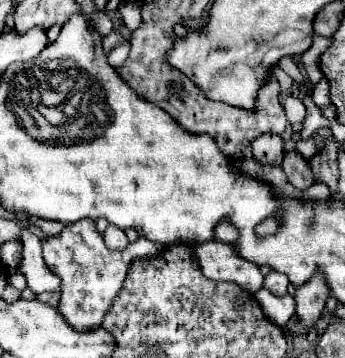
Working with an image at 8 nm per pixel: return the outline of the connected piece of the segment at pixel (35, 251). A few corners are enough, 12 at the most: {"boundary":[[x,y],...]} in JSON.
{"boundary":[[22,231],[20,273],[38,295],[60,289],[42,259],[42,241]]}

